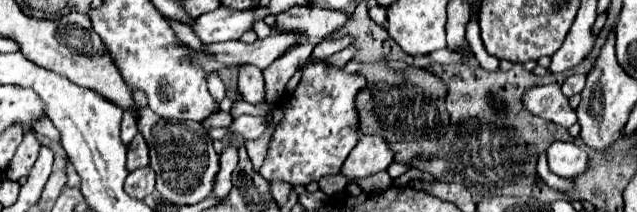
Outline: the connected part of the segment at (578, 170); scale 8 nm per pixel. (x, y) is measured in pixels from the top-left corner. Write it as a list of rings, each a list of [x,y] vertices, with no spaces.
[[[555,141],[547,149],[549,169],[559,177],[577,177],[589,169],[589,155],[573,141]]]

